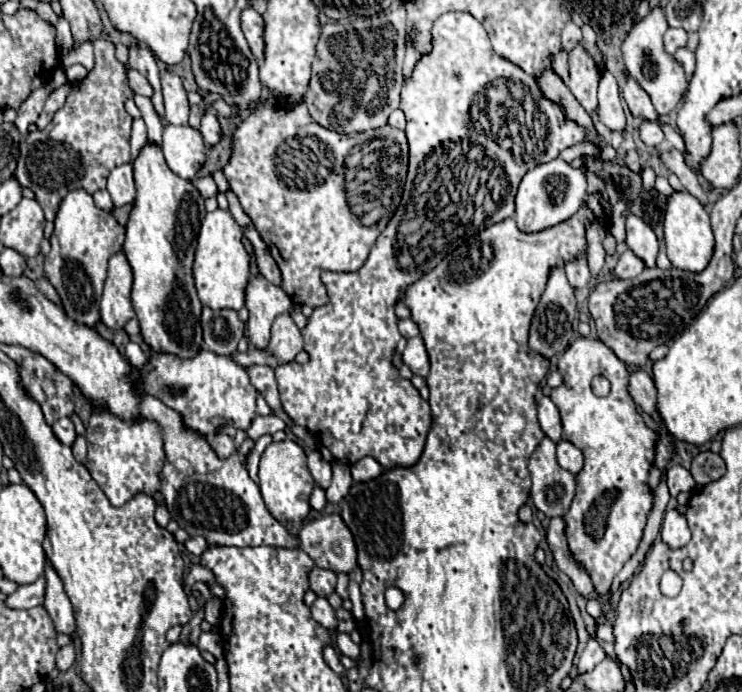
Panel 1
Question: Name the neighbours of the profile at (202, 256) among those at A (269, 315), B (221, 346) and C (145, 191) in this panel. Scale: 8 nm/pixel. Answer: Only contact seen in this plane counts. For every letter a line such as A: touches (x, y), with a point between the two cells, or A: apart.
A: touches (245, 289)
B: touches (219, 309)
C: touches (194, 258)

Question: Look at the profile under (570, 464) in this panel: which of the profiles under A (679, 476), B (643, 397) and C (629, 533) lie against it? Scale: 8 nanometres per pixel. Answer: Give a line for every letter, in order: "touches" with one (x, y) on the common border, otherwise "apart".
A: apart
B: apart
C: touches (580, 451)

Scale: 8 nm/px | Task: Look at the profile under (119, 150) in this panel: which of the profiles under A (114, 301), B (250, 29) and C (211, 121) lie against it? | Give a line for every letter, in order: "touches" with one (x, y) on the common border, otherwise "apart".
A: apart
B: apart
C: apart

